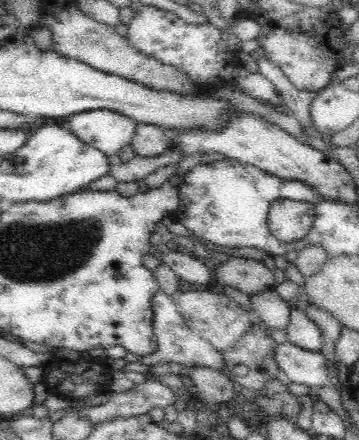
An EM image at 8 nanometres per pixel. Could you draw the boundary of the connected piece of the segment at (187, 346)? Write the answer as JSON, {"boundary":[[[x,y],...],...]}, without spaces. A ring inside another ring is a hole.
{"boundary":[[[156,290],[154,296],[150,298],[150,309],[152,309],[152,321],[157,348],[148,356],[140,358],[142,369],[156,366],[154,364],[157,364],[157,368],[160,370],[160,362],[178,362],[178,364],[182,364],[184,370],[194,366],[194,364],[201,364],[201,366],[209,366],[218,371],[225,371],[222,353],[200,337],[195,330],[186,325],[184,318],[178,313],[178,309],[171,296],[168,296],[161,290]]]}

